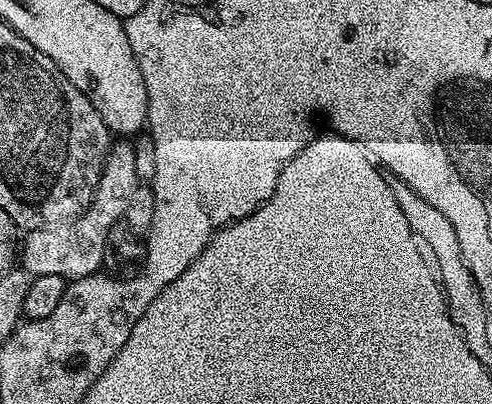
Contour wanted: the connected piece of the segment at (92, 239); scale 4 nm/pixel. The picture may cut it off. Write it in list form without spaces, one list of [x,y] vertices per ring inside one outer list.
[[[114,142],[102,167],[98,190],[93,202],[82,215],[65,224],[45,228],[32,228],[25,233],[26,241],[20,244],[20,267],[29,276],[60,274],[66,281],[93,276],[103,267],[104,246],[108,242],[108,230],[119,227],[126,215],[128,198],[140,181],[136,174],[136,154],[130,142]]]

